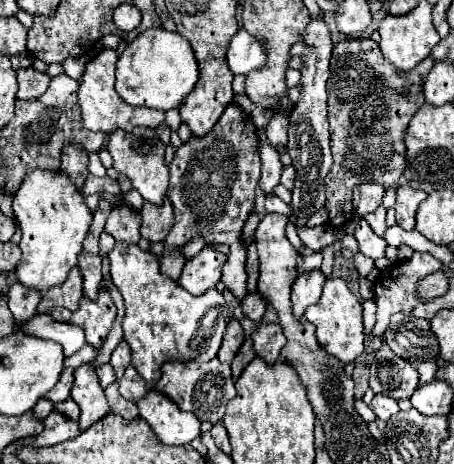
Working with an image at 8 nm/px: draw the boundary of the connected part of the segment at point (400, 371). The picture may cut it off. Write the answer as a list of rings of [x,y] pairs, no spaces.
[[[382,346],[370,364],[370,388],[374,394],[384,394],[394,400],[410,398],[418,388],[418,372],[410,362],[392,354],[388,346]]]

